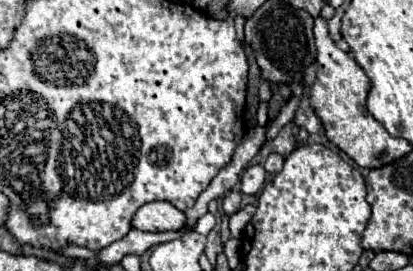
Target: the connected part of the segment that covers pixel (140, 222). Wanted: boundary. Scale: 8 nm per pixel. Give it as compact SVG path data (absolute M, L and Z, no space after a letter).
M148 202L132 216L132 228L144 232L180 230L184 226L184 212L168 202Z

